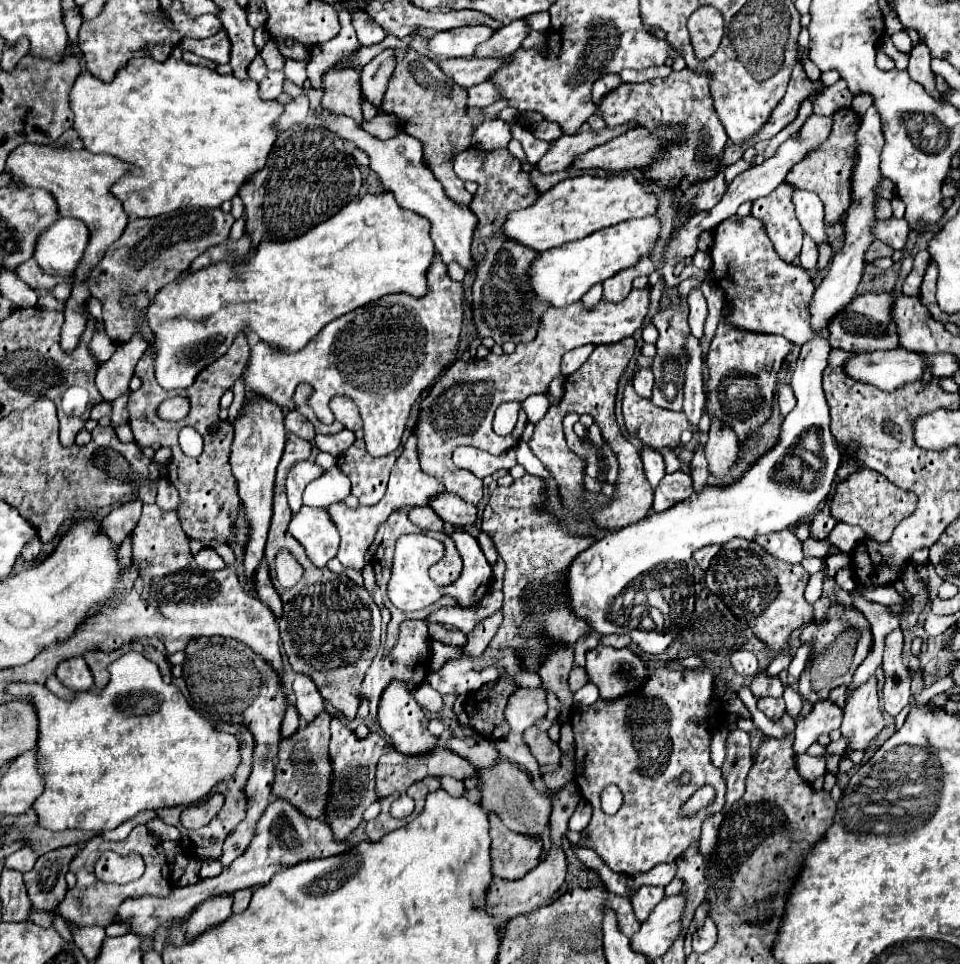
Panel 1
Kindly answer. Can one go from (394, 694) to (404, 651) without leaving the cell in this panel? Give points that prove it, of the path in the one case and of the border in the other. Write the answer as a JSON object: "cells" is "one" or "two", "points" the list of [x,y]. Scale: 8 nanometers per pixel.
{"cells":"two","points":[[377,722],[377,711],[379,701],[382,699],[383,691],[393,681],[400,681],[402,684],[406,685],[407,691],[413,692]]}

